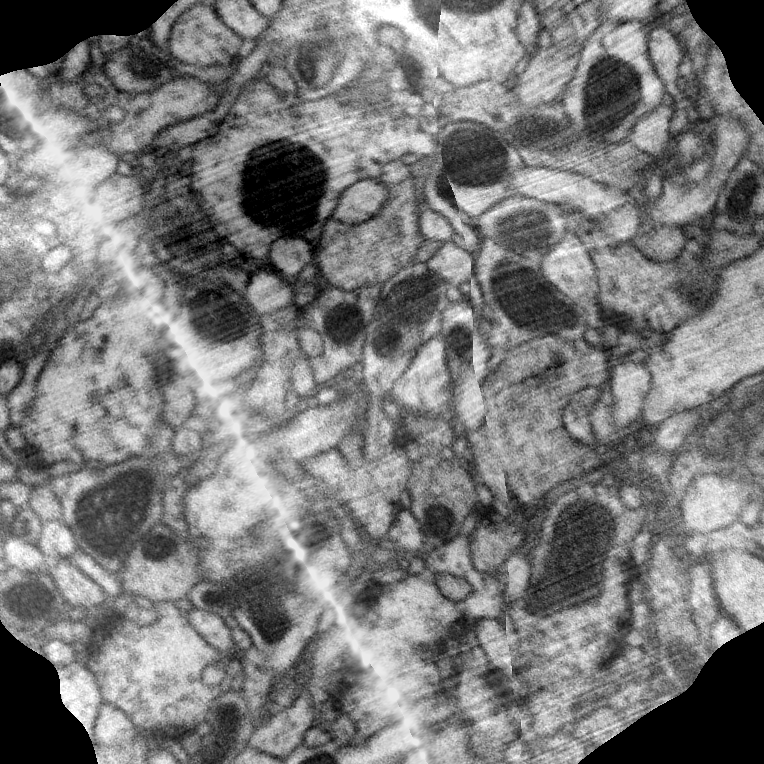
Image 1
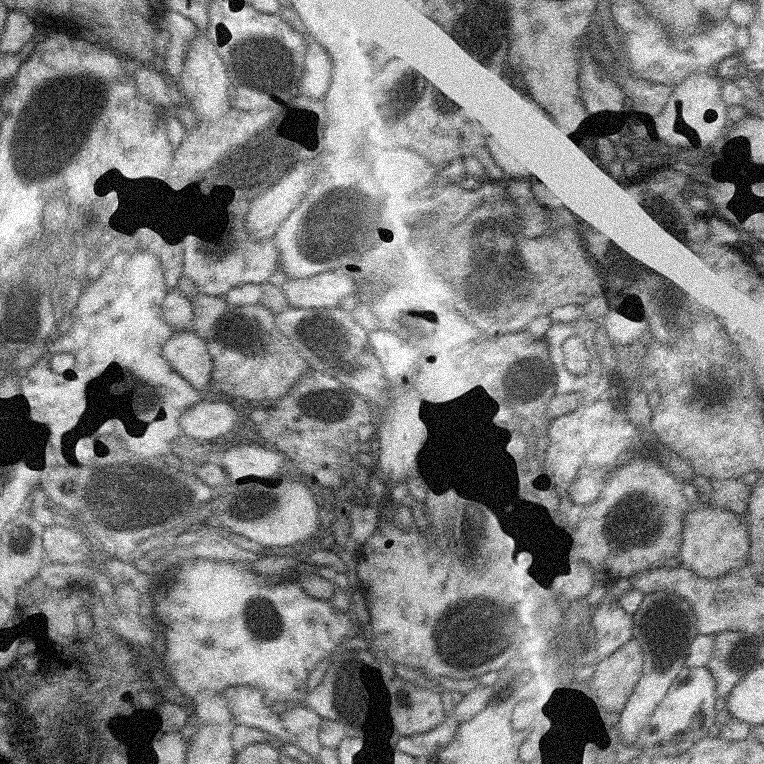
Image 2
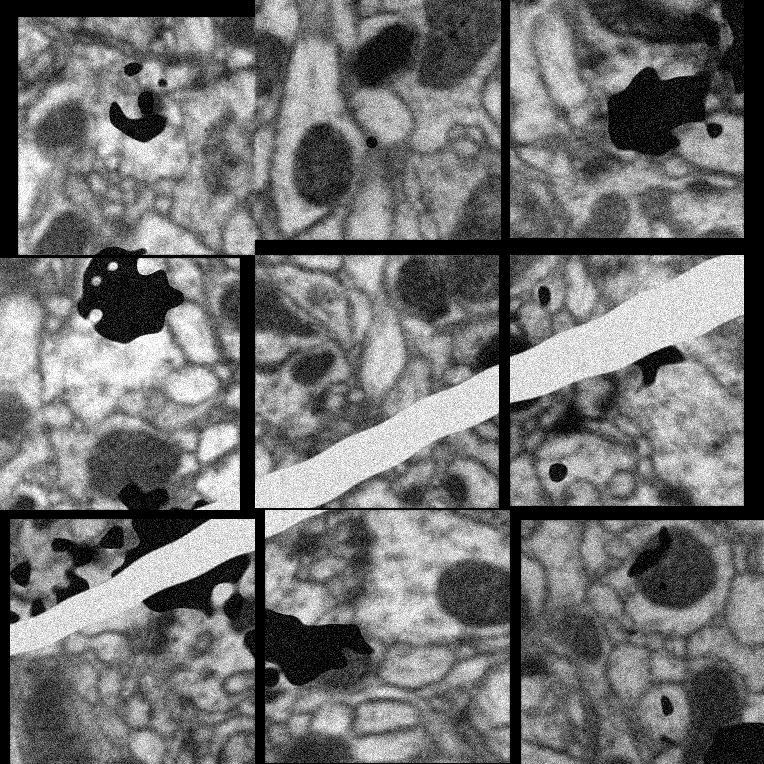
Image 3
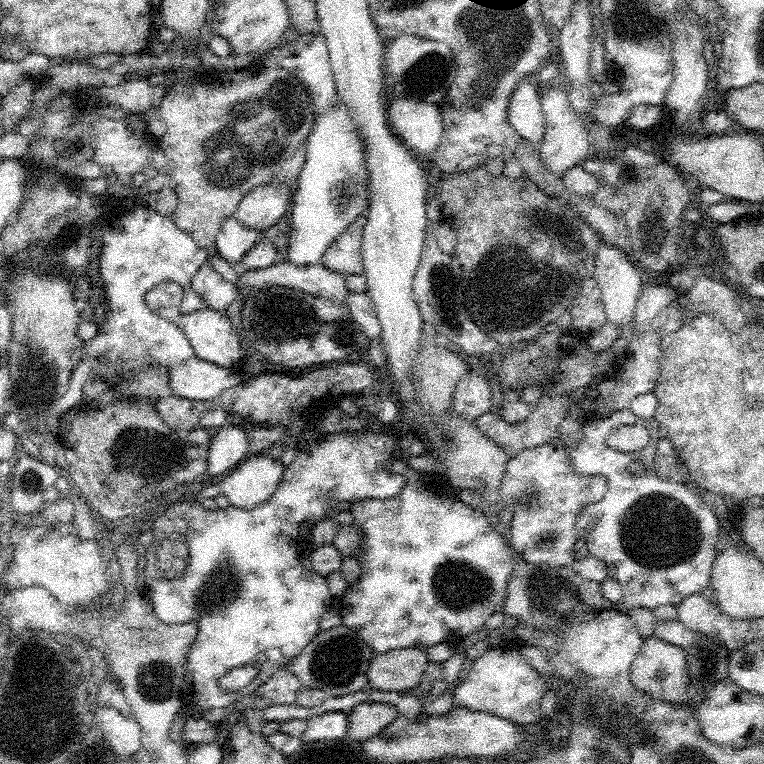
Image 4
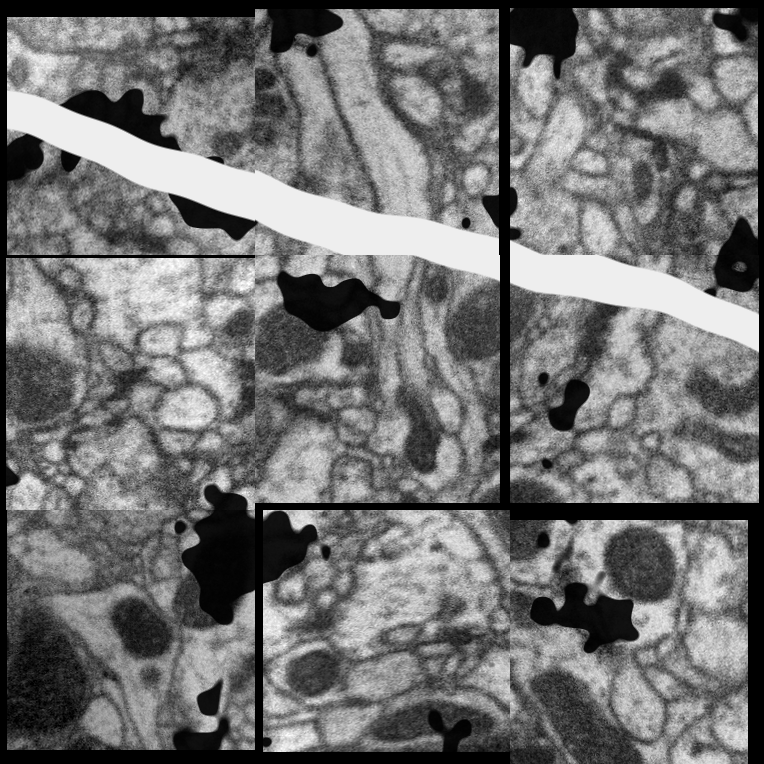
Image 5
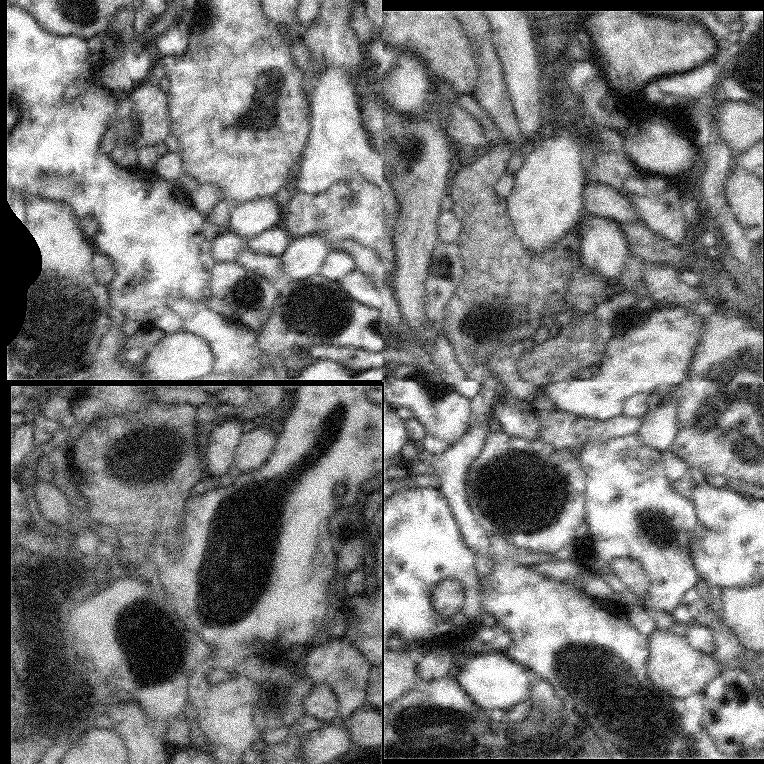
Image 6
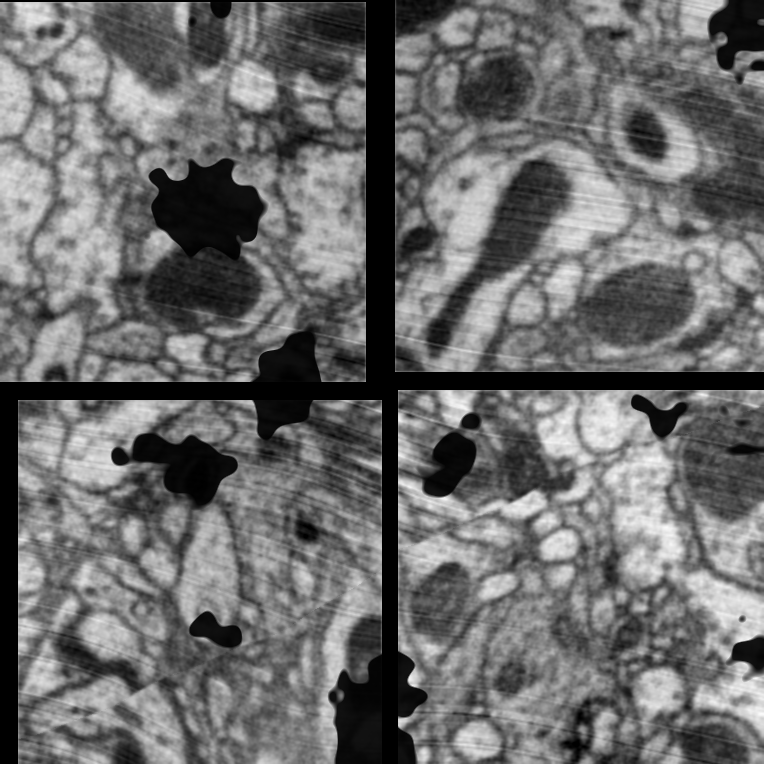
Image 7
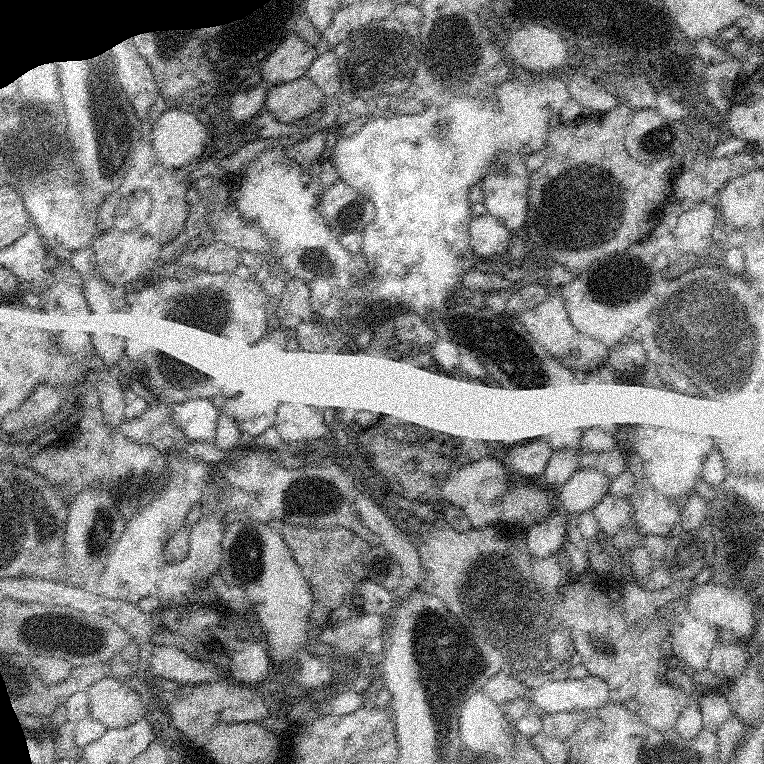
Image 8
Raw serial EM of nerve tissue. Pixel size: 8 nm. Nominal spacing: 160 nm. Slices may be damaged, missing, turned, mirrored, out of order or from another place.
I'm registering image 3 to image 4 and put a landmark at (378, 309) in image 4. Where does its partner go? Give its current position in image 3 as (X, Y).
(361, 301)

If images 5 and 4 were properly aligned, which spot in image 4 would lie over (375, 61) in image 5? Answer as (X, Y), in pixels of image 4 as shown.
(377, 67)

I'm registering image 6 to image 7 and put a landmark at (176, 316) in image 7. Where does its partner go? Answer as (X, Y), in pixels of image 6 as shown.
(542, 460)

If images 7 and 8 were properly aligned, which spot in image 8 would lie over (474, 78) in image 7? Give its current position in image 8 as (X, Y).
(354, 53)

